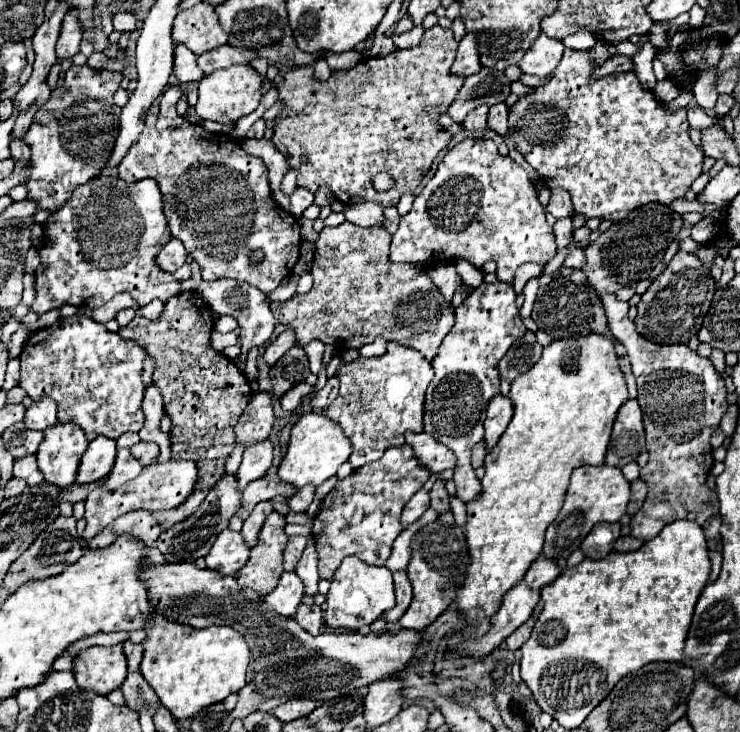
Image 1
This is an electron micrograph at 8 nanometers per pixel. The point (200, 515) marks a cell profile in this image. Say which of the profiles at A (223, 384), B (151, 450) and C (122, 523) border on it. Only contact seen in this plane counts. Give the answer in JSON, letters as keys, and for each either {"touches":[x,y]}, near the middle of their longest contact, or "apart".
{"A":{"touches":[203,499]},"B":"apart","C":{"touches":[157,538]}}

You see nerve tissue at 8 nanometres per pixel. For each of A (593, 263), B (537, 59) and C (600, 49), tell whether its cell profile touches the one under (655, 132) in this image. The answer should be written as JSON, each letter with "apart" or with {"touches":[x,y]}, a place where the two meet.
{"A":{"touches":[655,202]},"B":{"touches":[560,61]},"C":{"touches":[593,58]}}

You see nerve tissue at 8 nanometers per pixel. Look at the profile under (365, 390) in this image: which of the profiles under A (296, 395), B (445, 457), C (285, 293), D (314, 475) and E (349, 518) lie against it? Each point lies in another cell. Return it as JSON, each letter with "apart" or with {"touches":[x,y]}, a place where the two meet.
{"A":"apart","B":{"touches":[412,432]},"C":"apart","D":{"touches":[343,432]},"E":{"touches":[380,457]}}

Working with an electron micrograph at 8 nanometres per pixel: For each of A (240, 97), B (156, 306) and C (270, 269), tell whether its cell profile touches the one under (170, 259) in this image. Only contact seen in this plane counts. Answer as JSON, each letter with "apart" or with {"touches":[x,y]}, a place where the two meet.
{"A":"apart","B":"apart","C":{"touches":[182,242]}}

